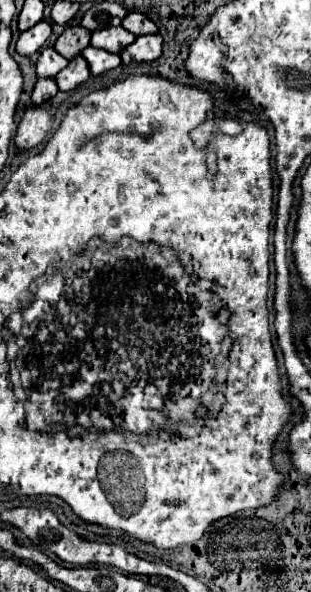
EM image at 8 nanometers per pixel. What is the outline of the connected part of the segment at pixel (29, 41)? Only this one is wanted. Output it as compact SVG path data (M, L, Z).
M39 21L31 29L23 31L19 41L17 41L17 53L19 55L33 55L41 49L41 45L49 39L51 35L51 25L47 21Z

